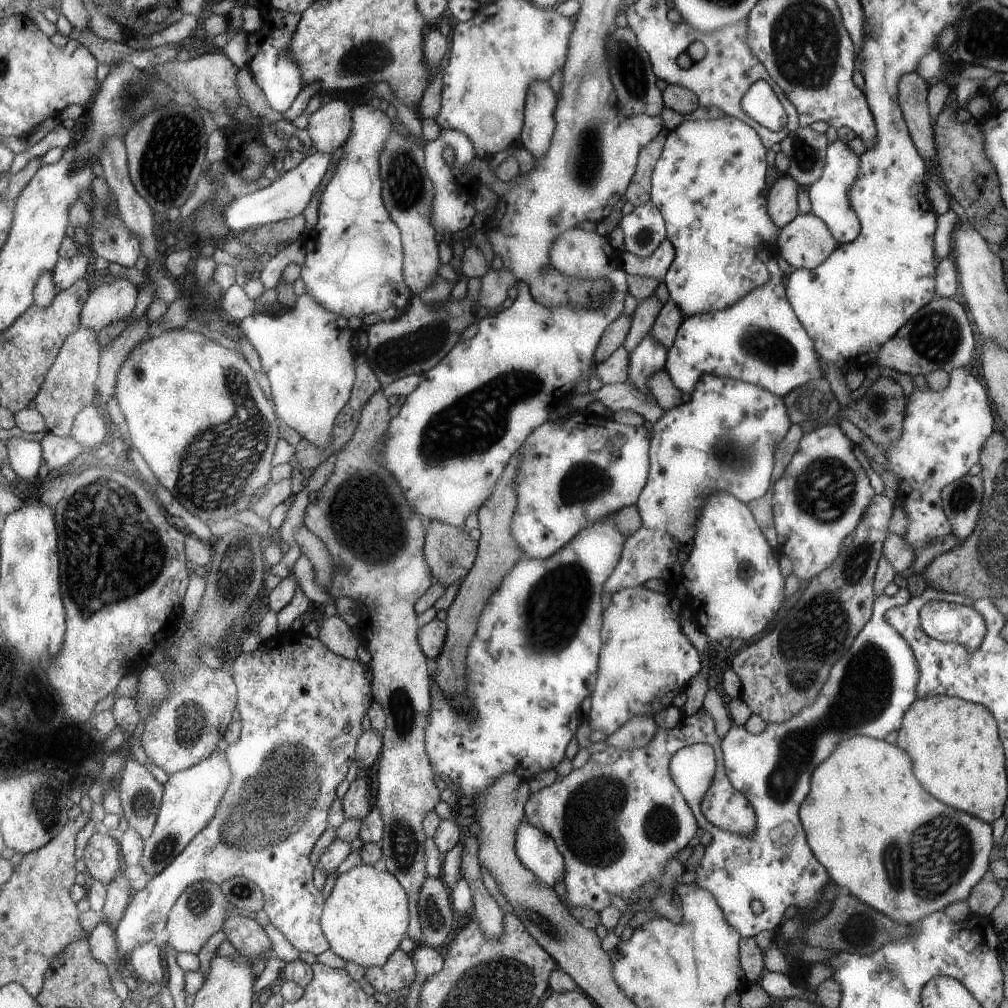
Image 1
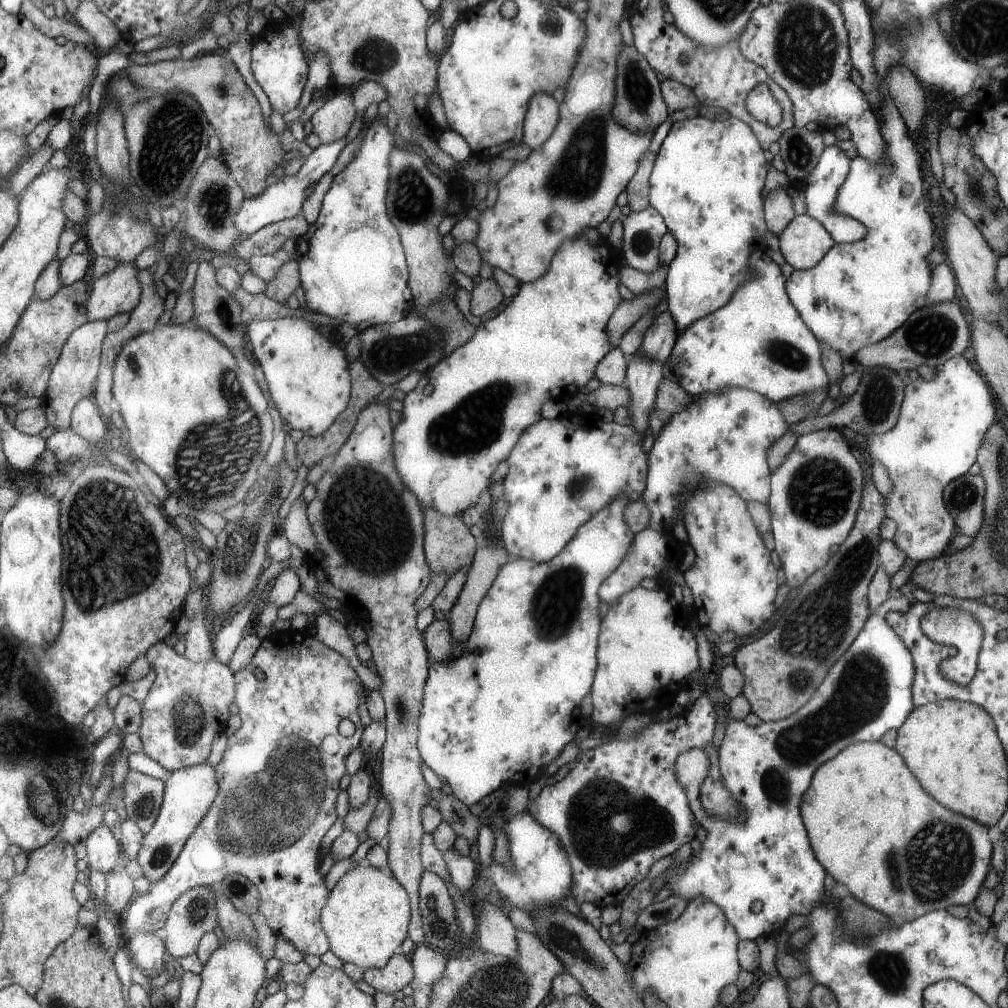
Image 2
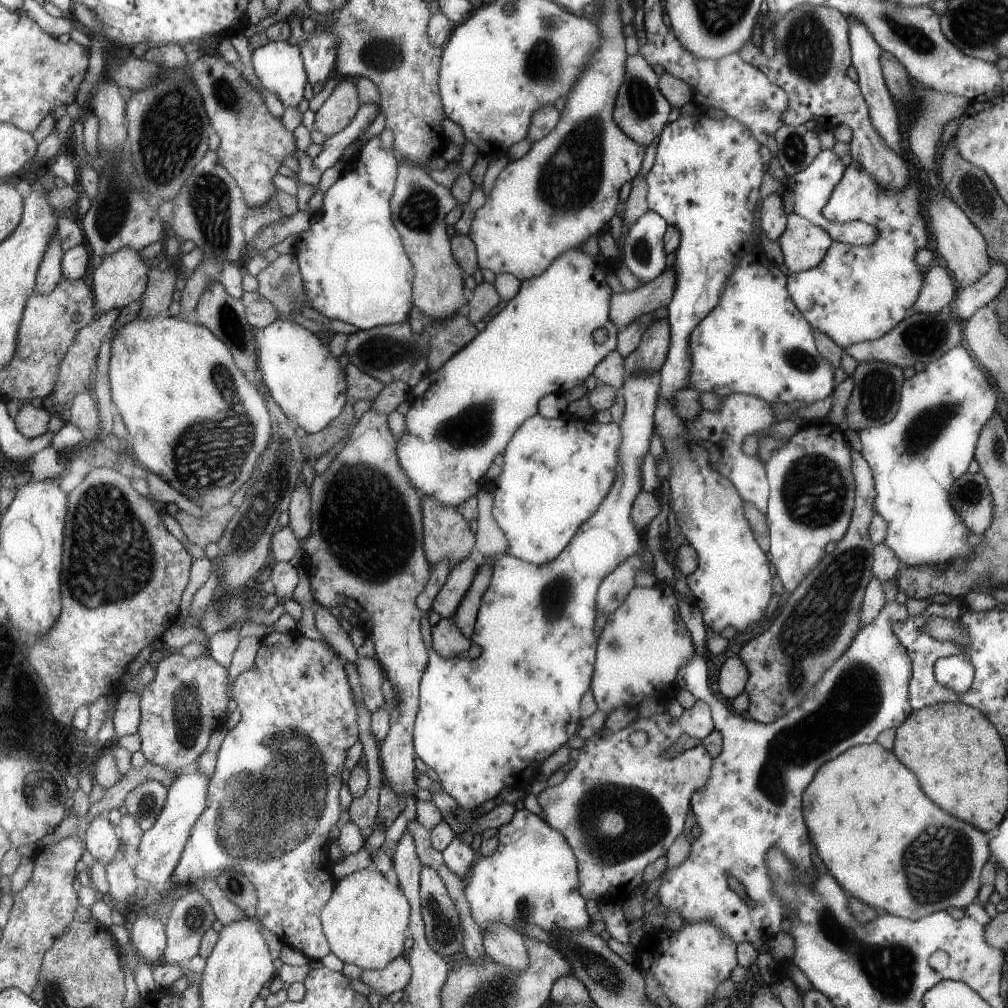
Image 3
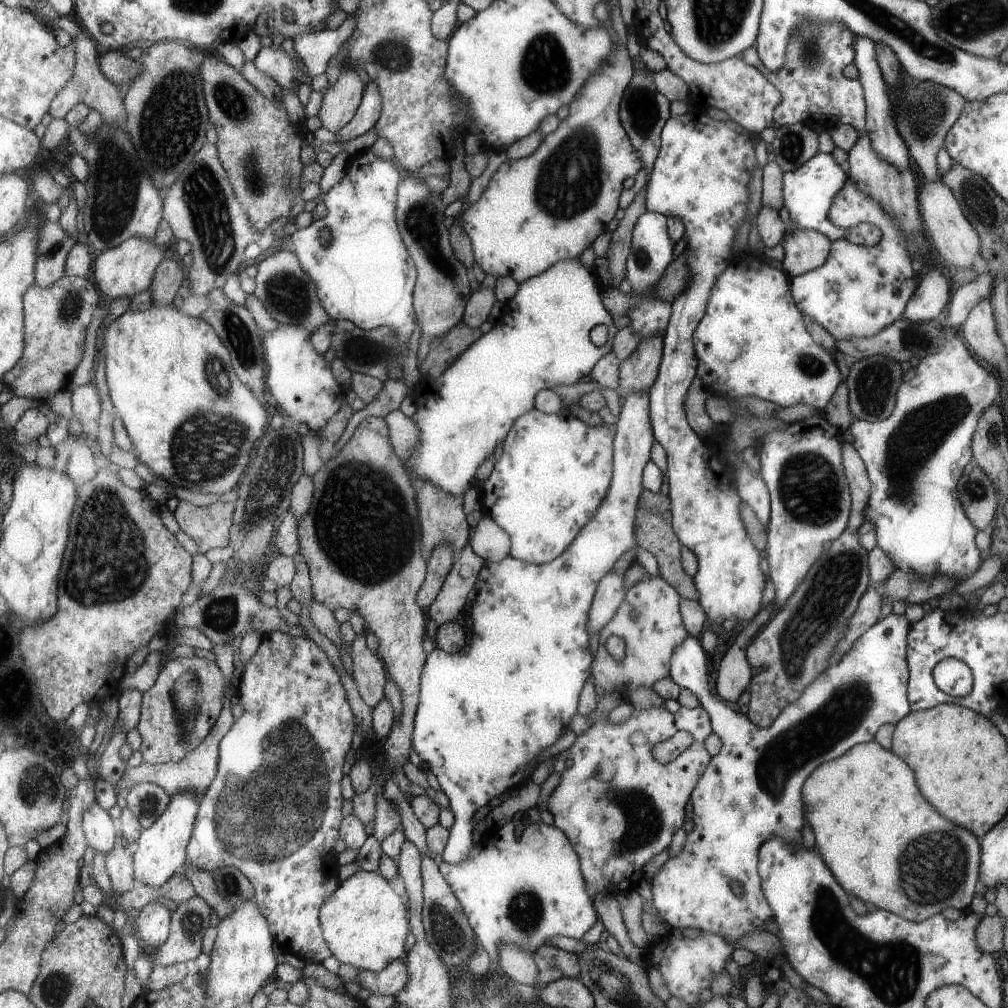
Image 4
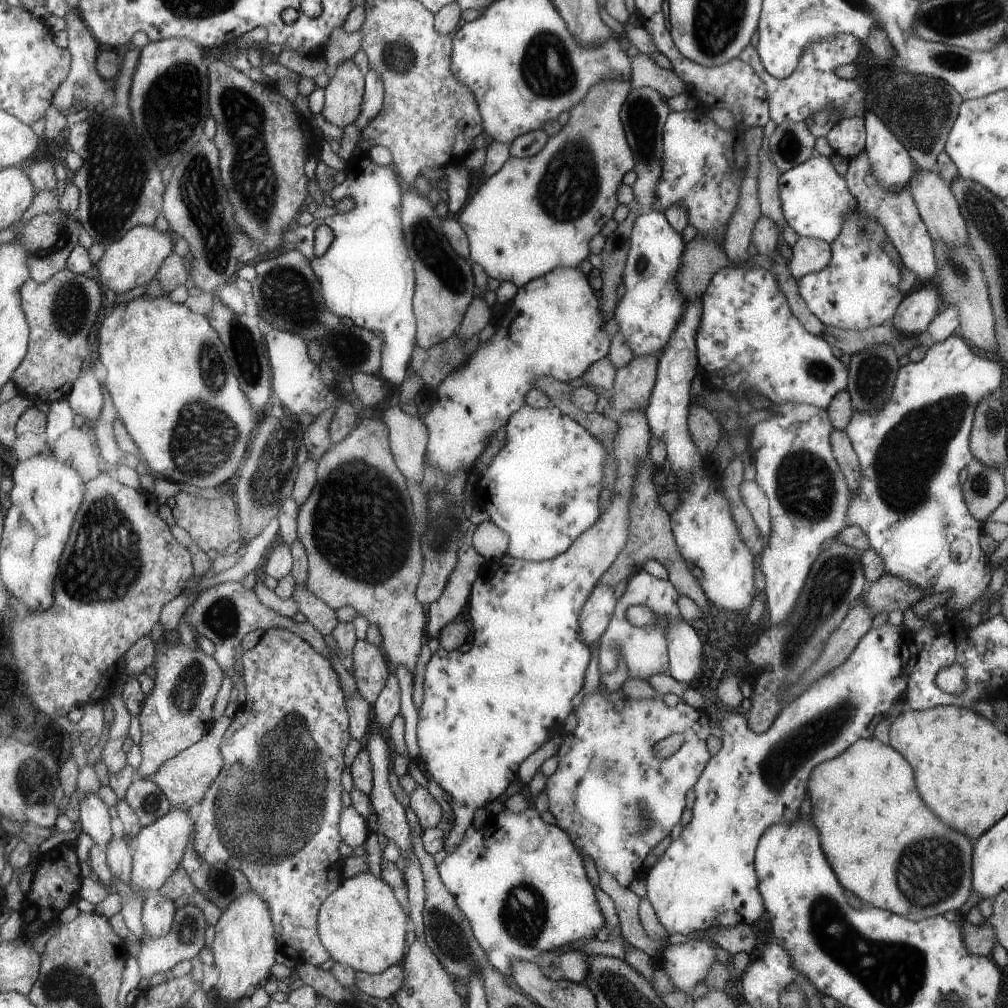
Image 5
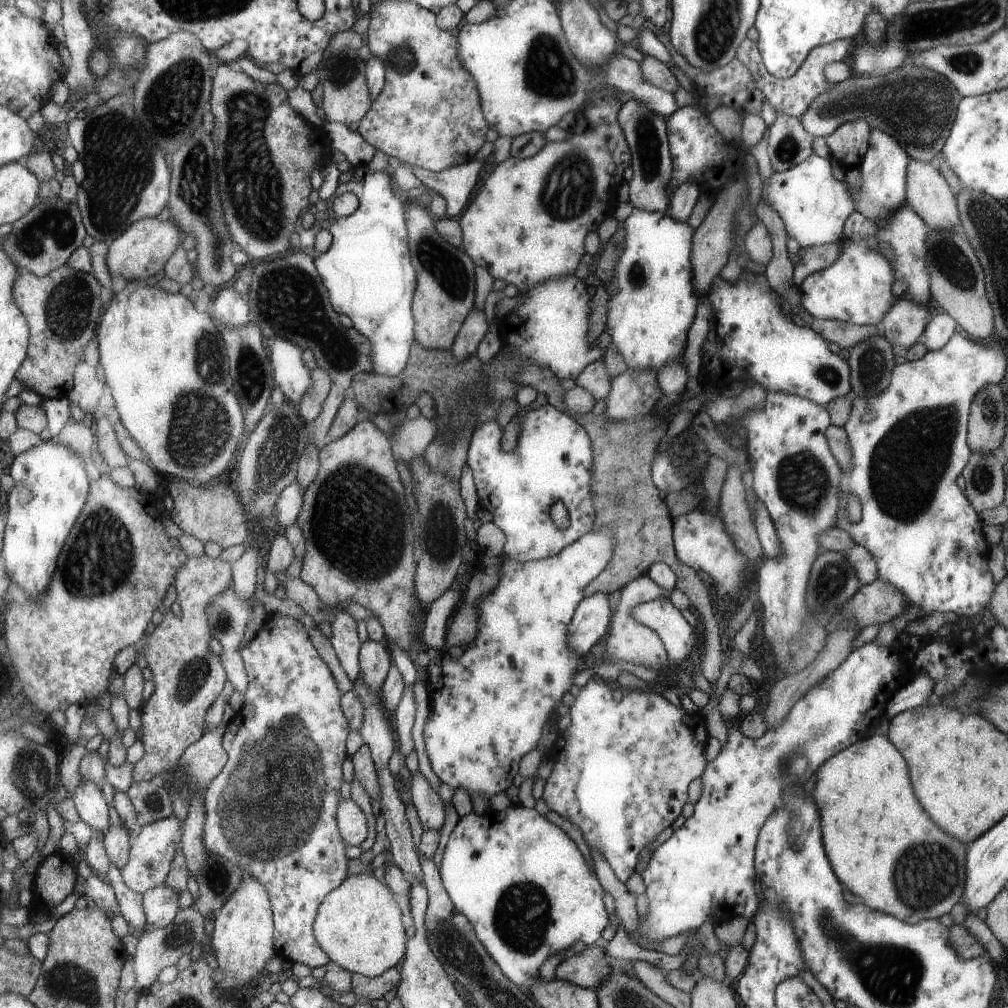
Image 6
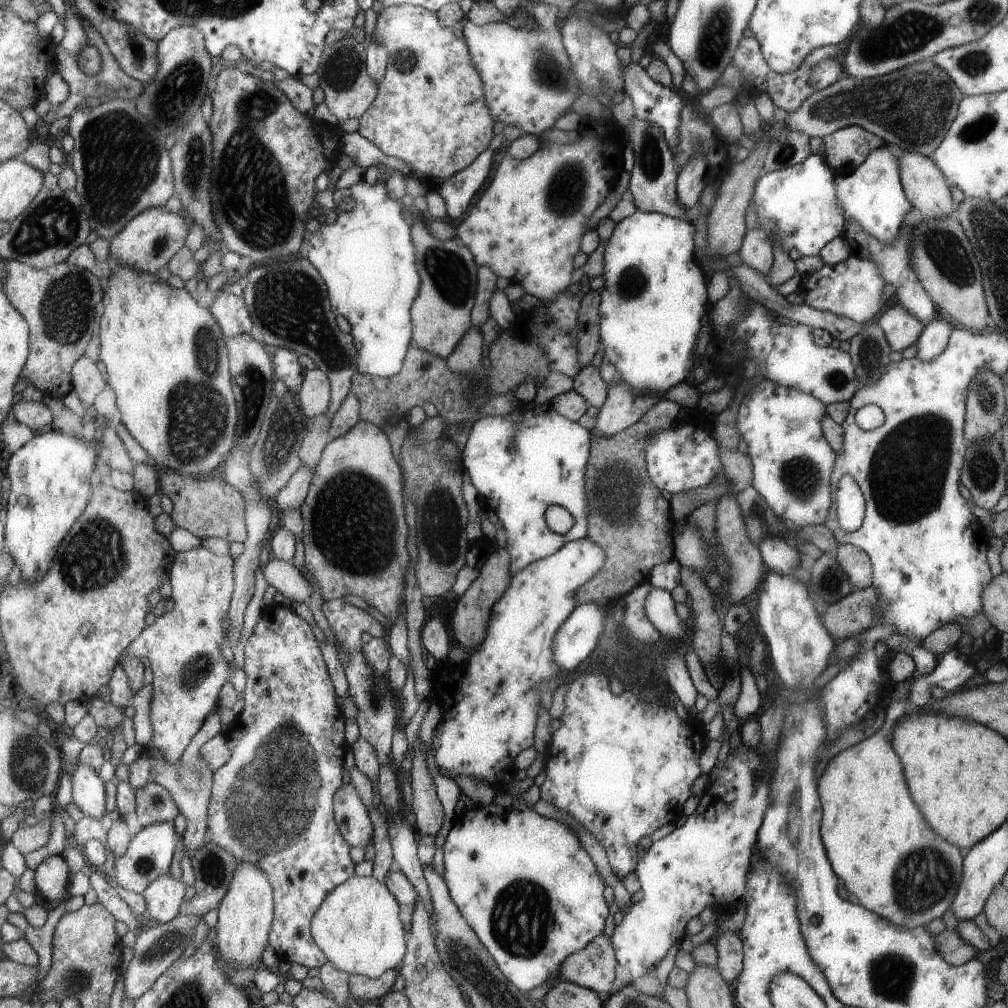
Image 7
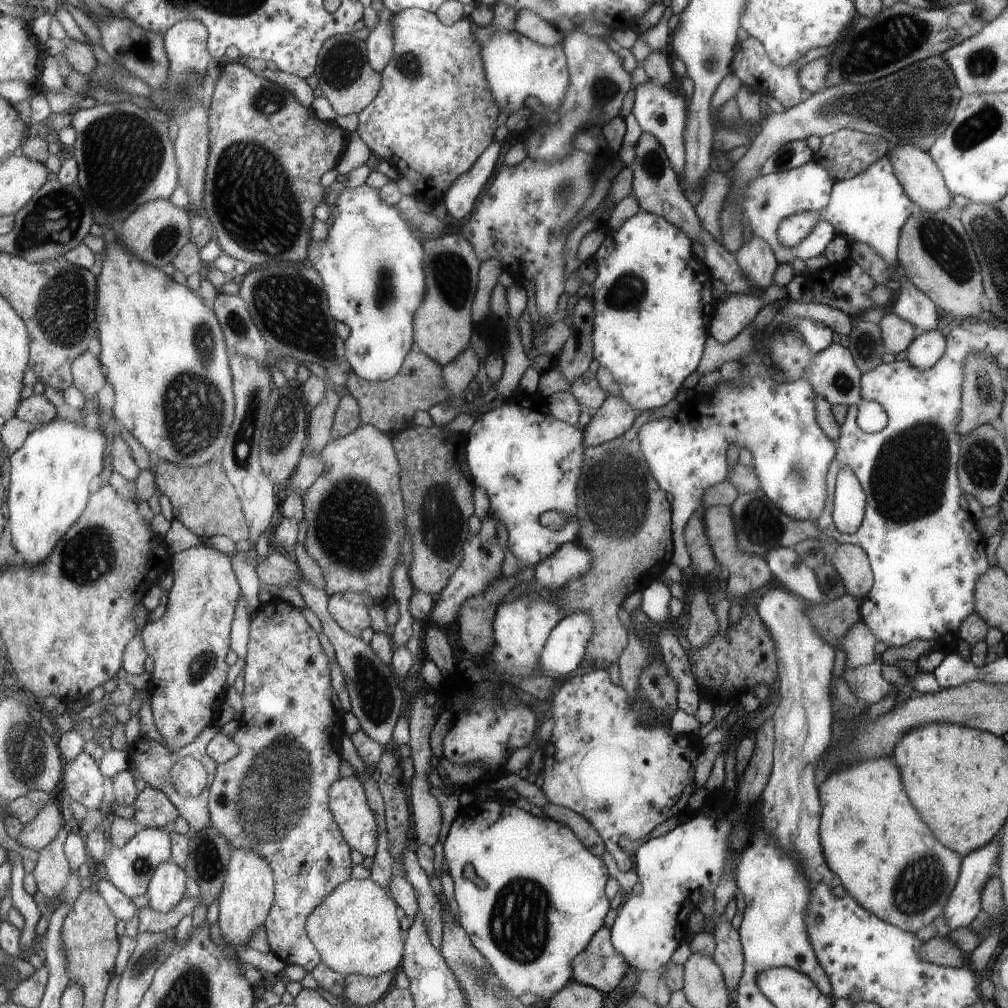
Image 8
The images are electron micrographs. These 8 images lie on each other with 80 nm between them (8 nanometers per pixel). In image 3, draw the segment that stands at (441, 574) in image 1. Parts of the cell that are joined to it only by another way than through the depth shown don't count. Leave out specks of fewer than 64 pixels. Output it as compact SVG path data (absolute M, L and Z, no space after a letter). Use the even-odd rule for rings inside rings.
M423 498L423 546L426 547L427 562L433 566L447 559L451 567L455 566L474 551L473 543L473 533L469 531L468 522L461 516L460 508L441 506L431 498Z

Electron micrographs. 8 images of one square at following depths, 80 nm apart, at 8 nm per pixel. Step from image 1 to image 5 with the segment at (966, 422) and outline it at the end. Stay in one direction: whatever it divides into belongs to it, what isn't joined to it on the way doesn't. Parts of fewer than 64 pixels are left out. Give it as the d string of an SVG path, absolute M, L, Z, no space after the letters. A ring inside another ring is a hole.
M951 333L943 341L929 343L929 347L922 360L915 363L910 362L897 369L891 398L877 414L868 415L854 410L850 422L844 428L847 436L849 436L851 446L857 452L859 468L861 470L858 488L853 493L850 493L849 496L846 524L858 526L867 535L870 548L876 550L877 554L881 557L885 573L918 586L924 592L924 596L927 594L939 594L947 589L953 590L953 595L943 605L943 607L947 607L949 610L962 610L969 607L970 604L973 604L985 592L987 582L989 582L989 572L985 570L985 564L988 564L988 556L985 556L981 552L981 548L979 548L981 524L971 516L964 498L961 498L962 488L959 488L960 482L957 482L957 480L960 480L960 476L957 476L957 474L971 460L969 442L970 430L973 428L975 407L981 399L991 395L991 392L1001 384L1001 378L1003 378L1003 372L1001 372L1001 366L999 366L997 360L987 360L983 356L979 358L973 350L969 350L969 346L959 336Z

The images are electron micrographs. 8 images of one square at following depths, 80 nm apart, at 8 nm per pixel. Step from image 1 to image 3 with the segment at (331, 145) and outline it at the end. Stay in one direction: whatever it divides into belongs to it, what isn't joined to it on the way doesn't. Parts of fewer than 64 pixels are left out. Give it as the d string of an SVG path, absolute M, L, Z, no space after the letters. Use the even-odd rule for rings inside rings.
M338 78L333 90L314 112L313 129L330 137L350 124L358 112L358 94L353 78Z

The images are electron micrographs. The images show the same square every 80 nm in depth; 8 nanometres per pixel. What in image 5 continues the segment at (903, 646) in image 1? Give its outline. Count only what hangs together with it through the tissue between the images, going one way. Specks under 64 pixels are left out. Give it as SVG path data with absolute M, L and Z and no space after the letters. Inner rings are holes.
M681 618L666 623L669 673L682 686L697 687L701 672L701 638ZM885 622L876 628L871 627L855 645L855 648L849 653L845 660L832 668L827 674L820 676L817 680L811 682L804 688L804 691L796 696L792 701L789 701L779 712L776 720L769 729L762 733L755 733L747 726L745 713L737 713L737 711L727 710L723 706L714 710L717 726L721 733L721 747L710 756L710 760L706 762L706 768L703 769L702 776L698 777L698 784L694 786L693 792L695 795L692 806L692 817L690 822L683 826L681 832L675 840L671 841L663 855L653 866L647 871L644 871L642 876L645 879L646 898L650 902L659 924L664 927L666 932L670 934L687 935L693 930L711 930L713 927L722 929L732 928L737 923L750 925L763 914L765 906L763 904L762 895L758 891L758 877L754 871L754 850L757 848L759 837L775 823L792 823L799 818L799 806L803 802L806 795L806 784L809 781L810 774L817 768L820 762L837 757L845 749L849 748L859 739L868 739L873 735L873 728L882 718L887 718L891 710L895 710L900 704L900 699L905 698L906 686L910 678L909 671L906 665L906 654L903 652L903 646L907 648L907 640L905 640L906 630L903 625L895 626Z

